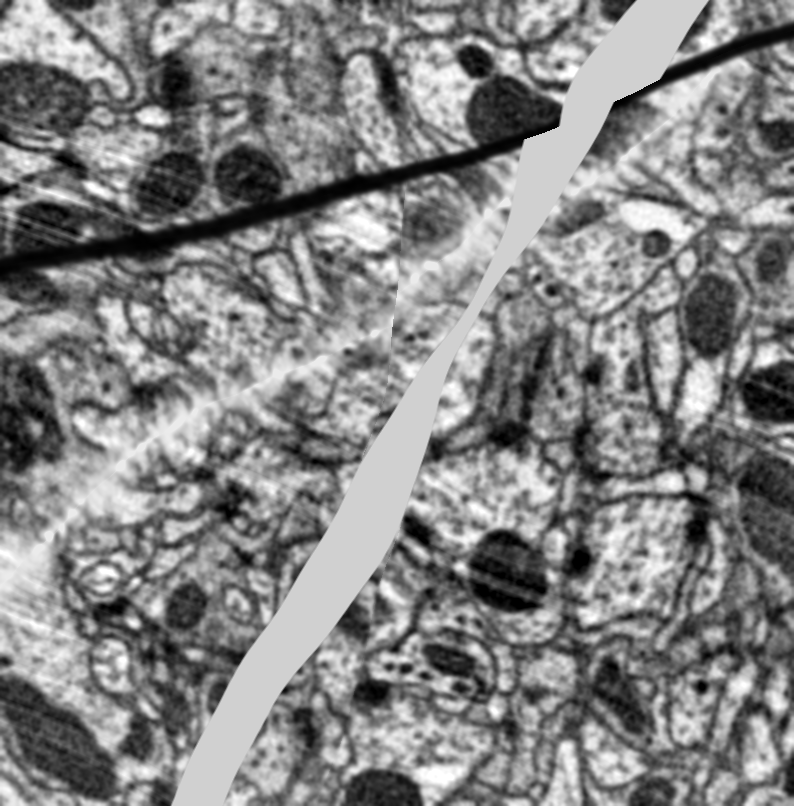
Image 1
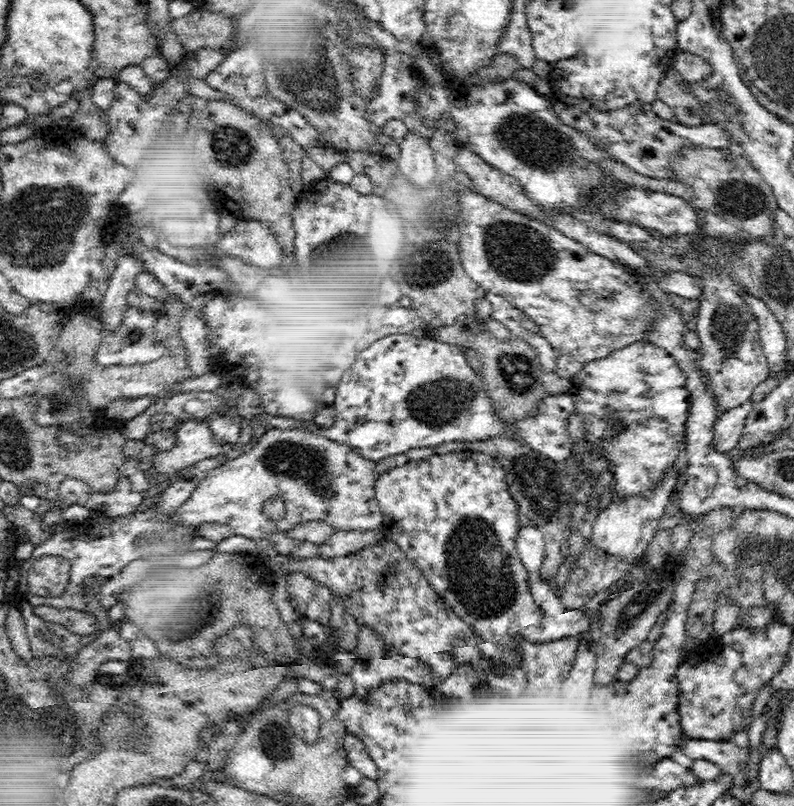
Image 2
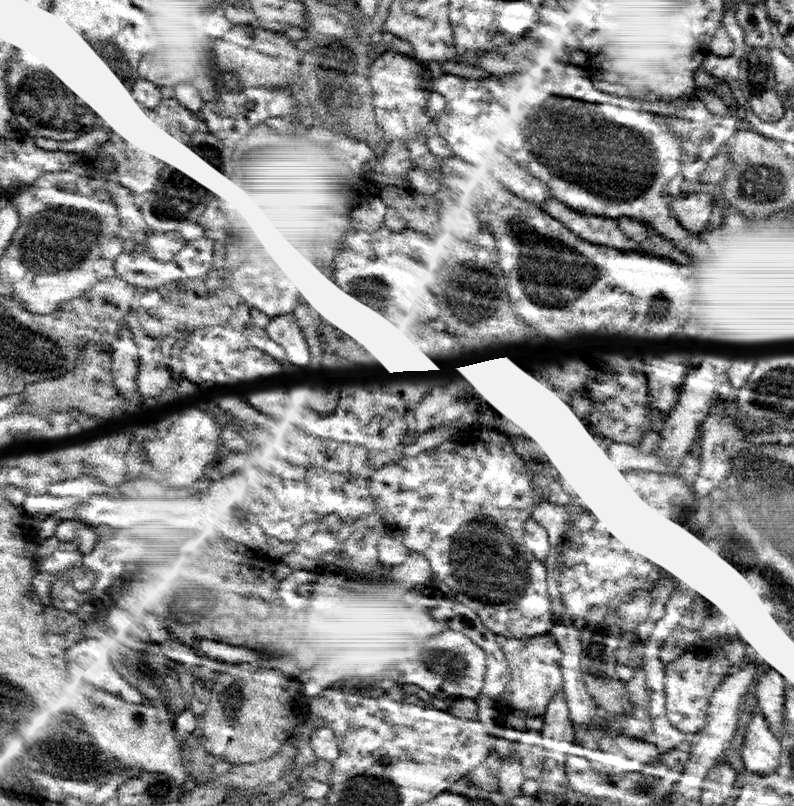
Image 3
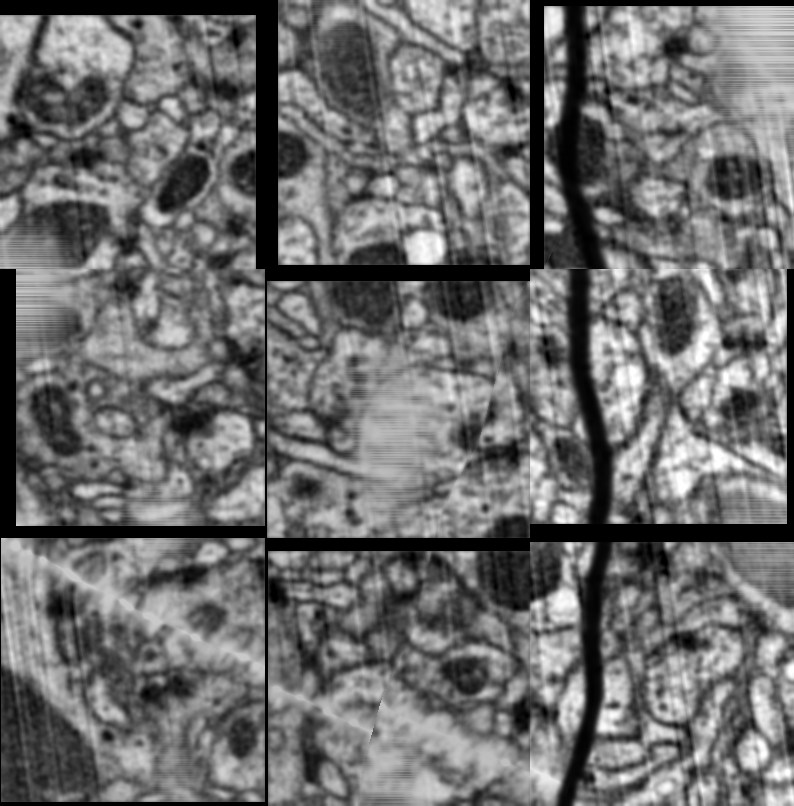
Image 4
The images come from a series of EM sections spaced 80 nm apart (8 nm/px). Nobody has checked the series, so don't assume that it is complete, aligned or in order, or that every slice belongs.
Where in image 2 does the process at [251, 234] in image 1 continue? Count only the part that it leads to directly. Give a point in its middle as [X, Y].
[254, 242]

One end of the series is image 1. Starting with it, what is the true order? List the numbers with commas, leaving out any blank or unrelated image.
1, 3, 4, 2

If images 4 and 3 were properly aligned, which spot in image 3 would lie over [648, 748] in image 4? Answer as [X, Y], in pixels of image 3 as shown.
[667, 755]

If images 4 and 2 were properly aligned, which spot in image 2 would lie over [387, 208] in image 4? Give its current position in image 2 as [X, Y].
[346, 201]

